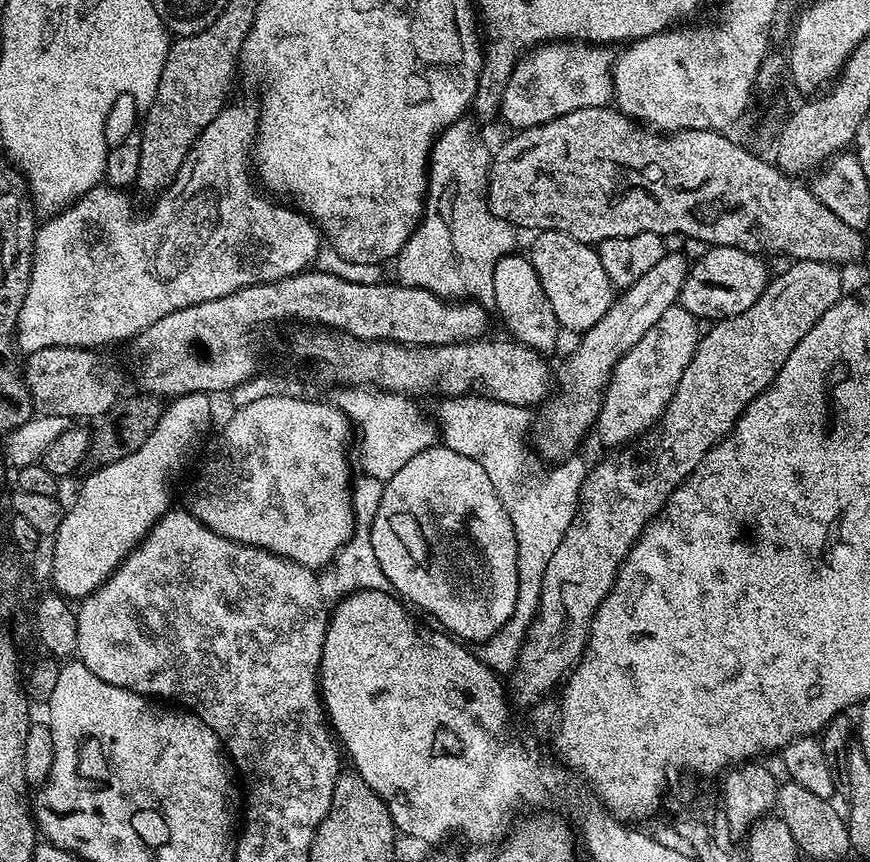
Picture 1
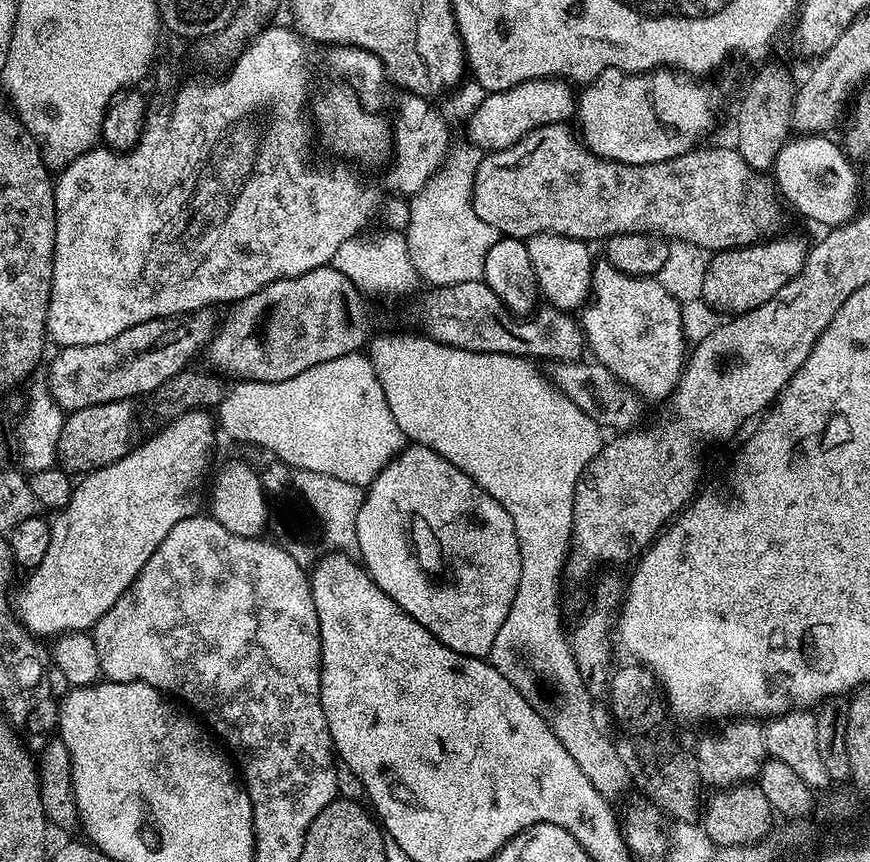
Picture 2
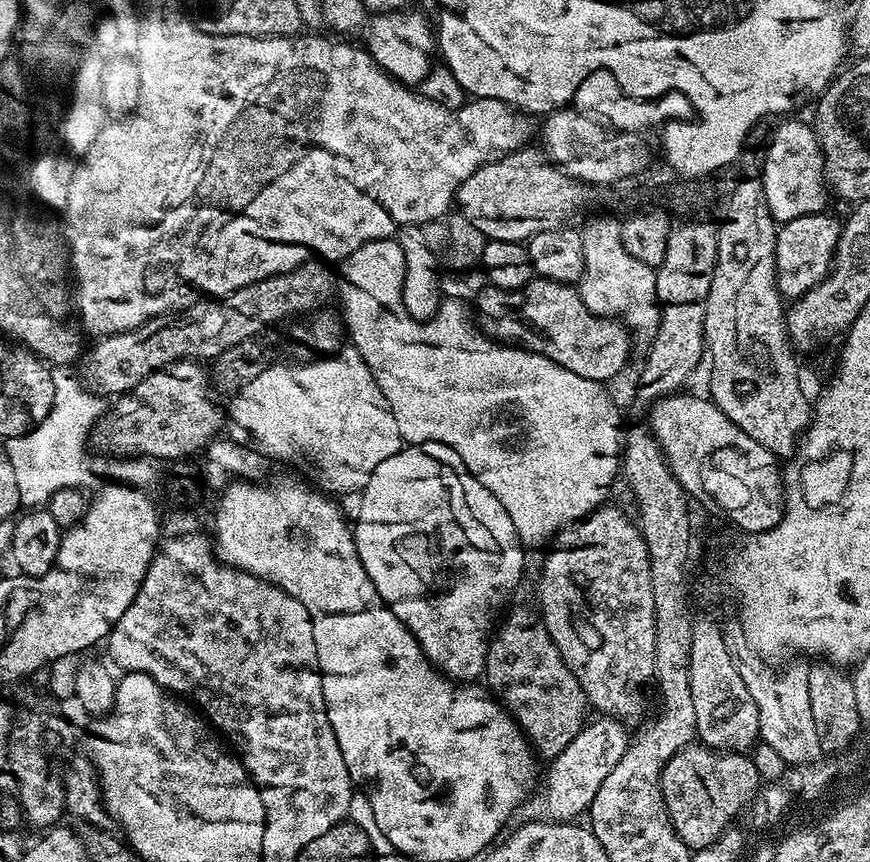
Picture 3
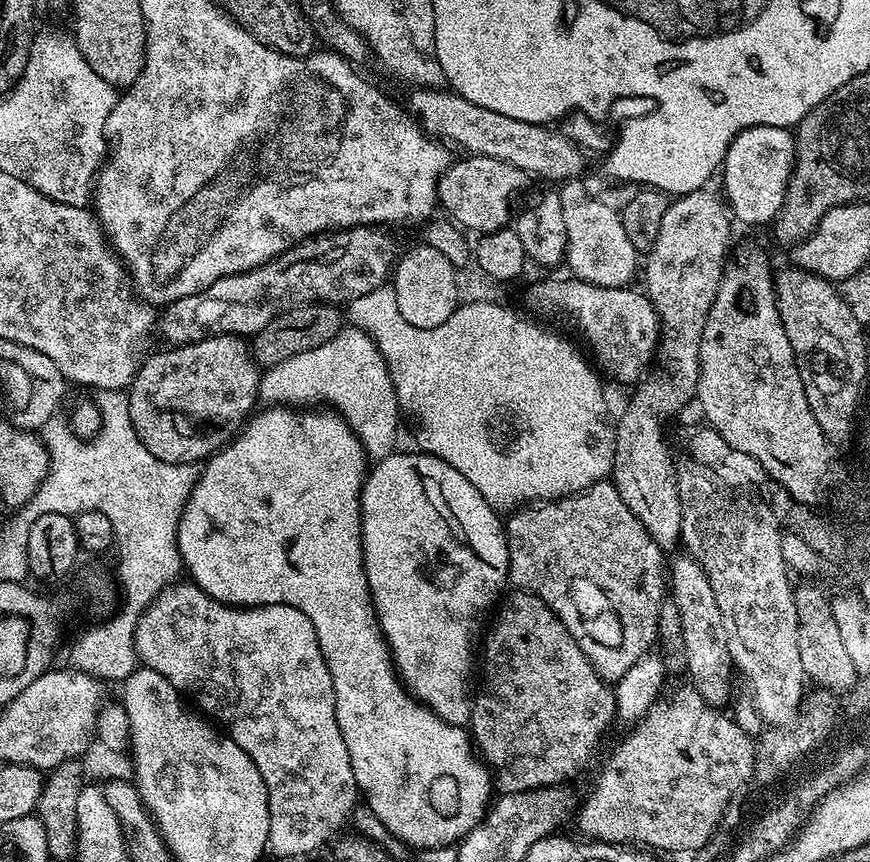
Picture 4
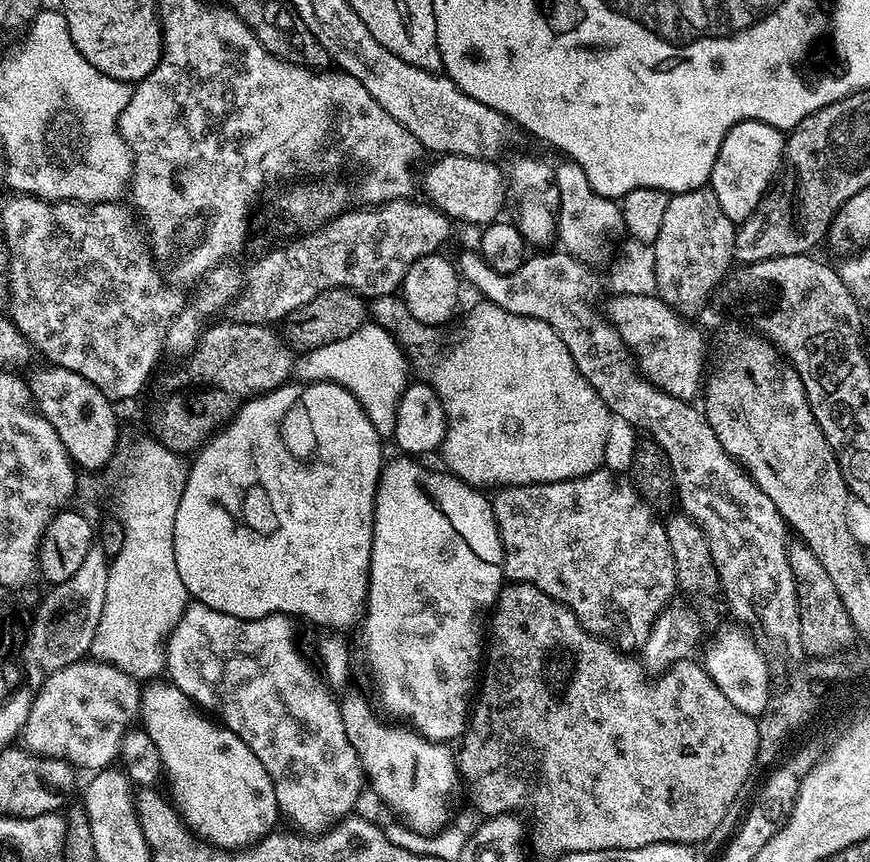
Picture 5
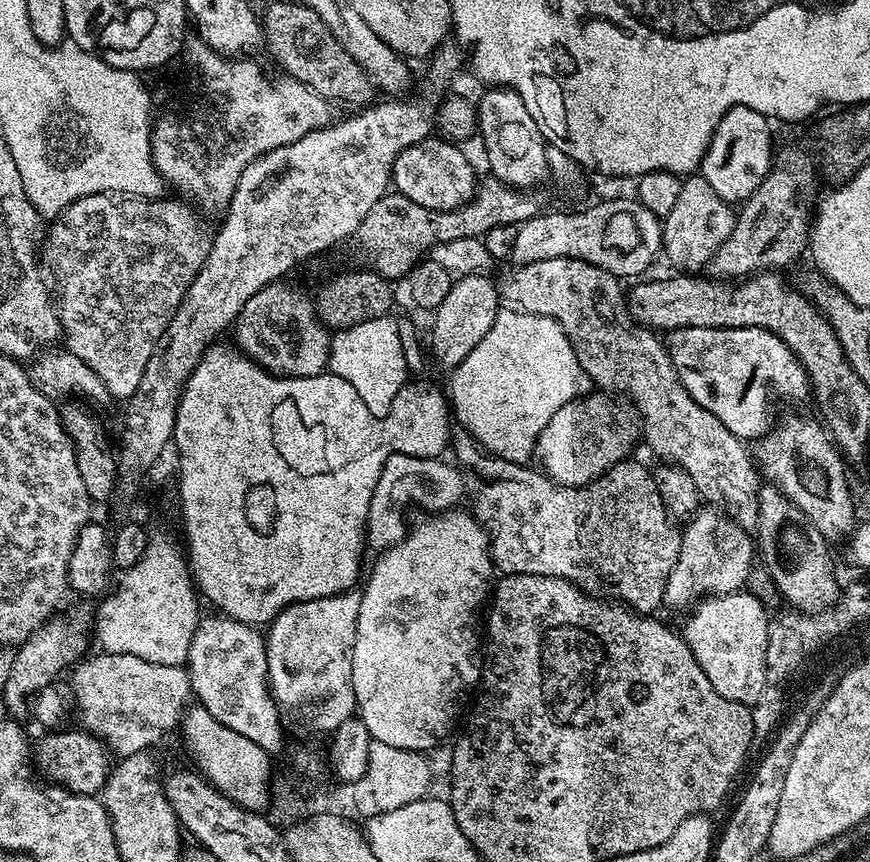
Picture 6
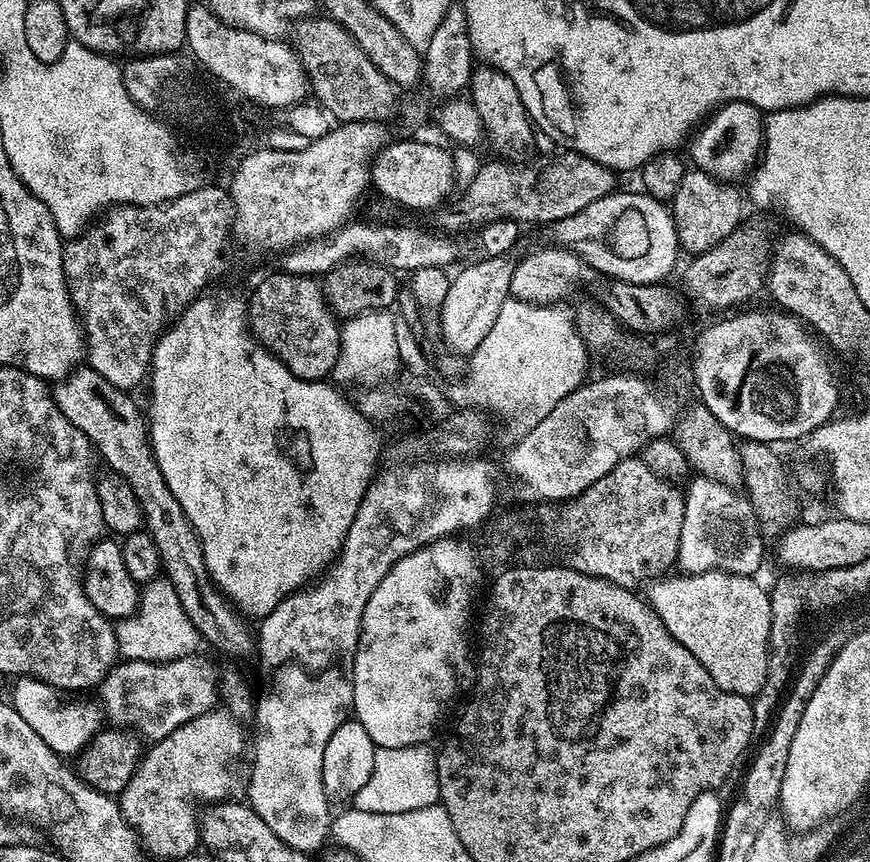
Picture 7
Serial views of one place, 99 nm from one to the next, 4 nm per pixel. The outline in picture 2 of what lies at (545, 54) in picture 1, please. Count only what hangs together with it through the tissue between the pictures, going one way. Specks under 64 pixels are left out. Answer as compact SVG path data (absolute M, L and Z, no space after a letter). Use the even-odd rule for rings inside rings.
M550 79L527 80L510 90L490 92L482 106L478 106L478 110L474 110L466 122L466 128L469 128L467 139L481 150L497 152L518 142L535 128L571 121L571 116L573 119L578 108L577 97L574 92L572 96L571 90L573 91L567 83Z

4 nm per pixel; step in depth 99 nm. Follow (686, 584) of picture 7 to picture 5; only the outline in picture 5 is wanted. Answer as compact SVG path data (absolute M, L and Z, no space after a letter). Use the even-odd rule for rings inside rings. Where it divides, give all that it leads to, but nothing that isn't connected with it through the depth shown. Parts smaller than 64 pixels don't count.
M731 623L725 628L718 629L713 634L712 641L709 644L707 641L703 645L702 663L710 674L714 686L718 686L718 690L722 690L722 694L726 694L726 698L730 698L734 706L738 706L738 710L758 718L767 708L770 693L768 660L760 653L761 645L757 643L752 633L739 623Z

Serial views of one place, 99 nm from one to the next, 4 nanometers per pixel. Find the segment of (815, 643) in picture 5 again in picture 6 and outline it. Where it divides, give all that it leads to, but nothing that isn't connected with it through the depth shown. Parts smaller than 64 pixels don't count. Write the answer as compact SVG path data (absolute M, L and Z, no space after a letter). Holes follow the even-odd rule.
M771 486L761 487L758 494L758 522L755 526L758 536L758 550L764 554L764 562L768 572L776 583L776 588L789 600L793 609L799 612L816 613L827 607L833 607L839 596L842 584L836 581L836 568L832 565L832 558L828 554L829 541L815 528L782 494Z

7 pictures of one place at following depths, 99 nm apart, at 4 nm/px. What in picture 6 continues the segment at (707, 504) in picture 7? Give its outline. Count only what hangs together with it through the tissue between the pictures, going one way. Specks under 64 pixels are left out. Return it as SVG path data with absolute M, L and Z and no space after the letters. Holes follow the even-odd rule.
M701 507L683 525L678 562L674 562L674 570L670 570L664 604L667 607L687 609L709 596L741 591L752 572L754 540L748 536L751 536L749 529L743 528L715 507Z

